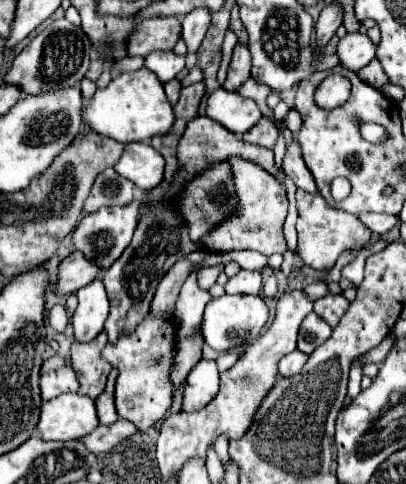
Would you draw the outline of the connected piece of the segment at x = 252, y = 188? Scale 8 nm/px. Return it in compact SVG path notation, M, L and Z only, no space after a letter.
M232 156L228 158L228 162L232 164L232 170L234 170L234 186L236 186L236 194L240 196L240 208L230 220L226 220L224 224L216 226L212 232L202 236L200 242L206 244L206 248L214 252L218 250L258 250L260 254L266 254L266 256L274 252L284 254L288 250L286 238L282 232L286 214L288 214L288 198L286 198L284 186L274 176L264 172L260 166L244 158Z

